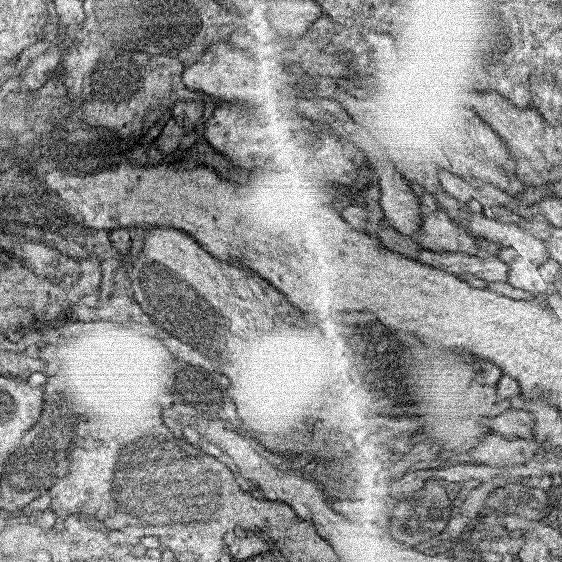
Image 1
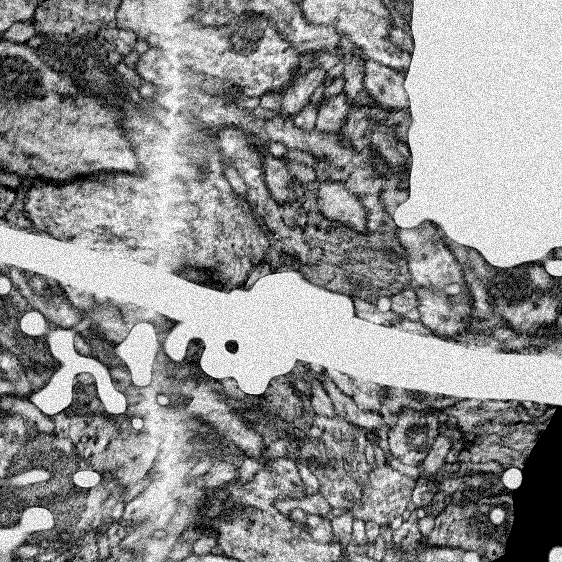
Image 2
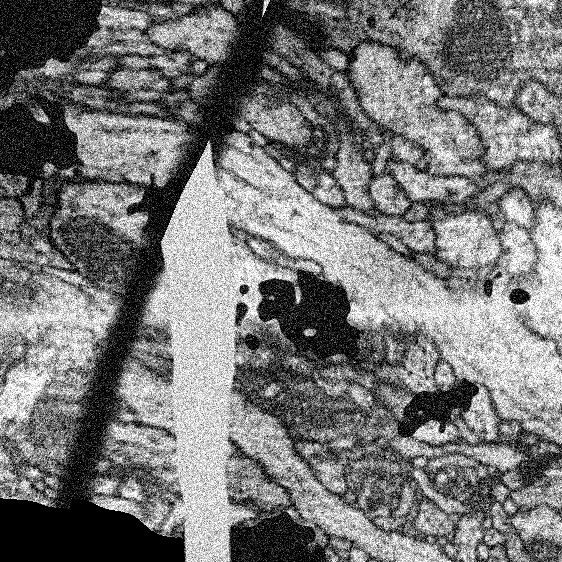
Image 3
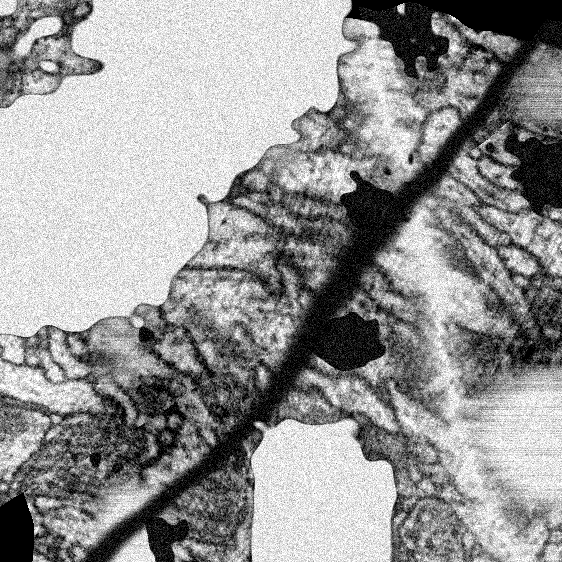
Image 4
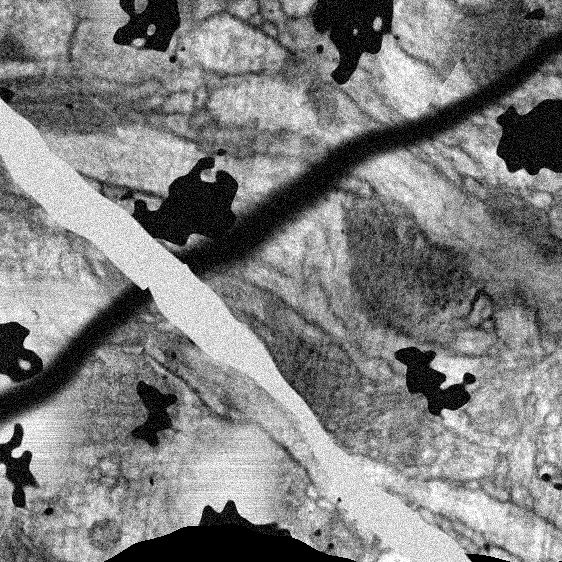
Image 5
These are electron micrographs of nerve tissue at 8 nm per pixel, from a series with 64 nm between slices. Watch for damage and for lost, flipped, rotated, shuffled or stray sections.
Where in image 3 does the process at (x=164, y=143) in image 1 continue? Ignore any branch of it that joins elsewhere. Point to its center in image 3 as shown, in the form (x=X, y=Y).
(x=139, y=85)

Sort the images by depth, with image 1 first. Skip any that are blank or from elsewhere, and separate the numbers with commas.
1, 3, 5, 4, 2

